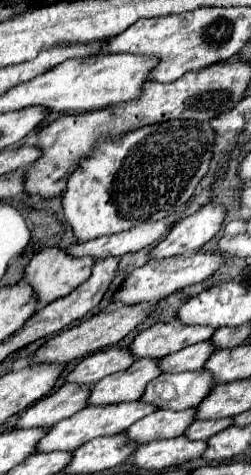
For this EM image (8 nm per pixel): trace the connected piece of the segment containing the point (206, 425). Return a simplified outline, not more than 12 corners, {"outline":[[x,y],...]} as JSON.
{"outline":[[234,418],[196,420],[186,436],[208,440],[234,424]]}

